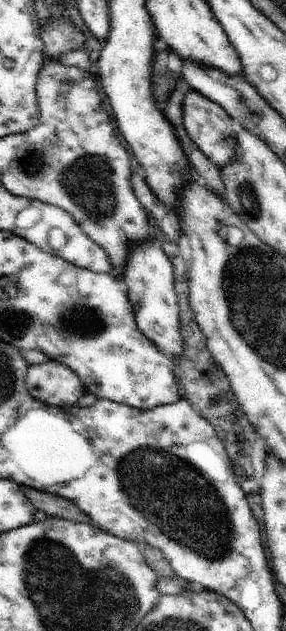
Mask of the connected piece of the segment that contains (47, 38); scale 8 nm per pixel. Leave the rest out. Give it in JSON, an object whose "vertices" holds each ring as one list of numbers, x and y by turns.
{"vertices":[[52,18,48,27,41,26,41,40,47,59,59,60,60,55,83,49,86,38,71,23]]}

